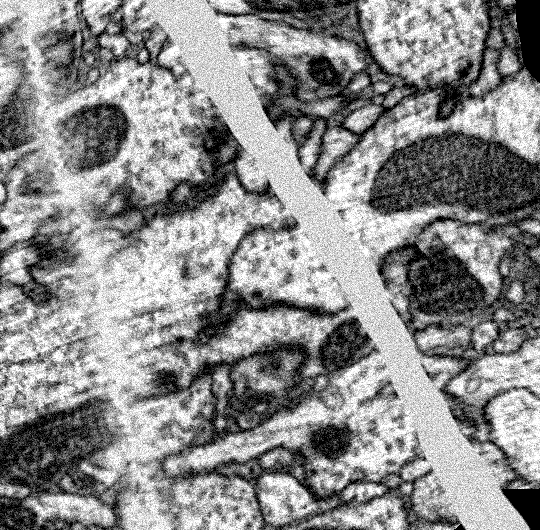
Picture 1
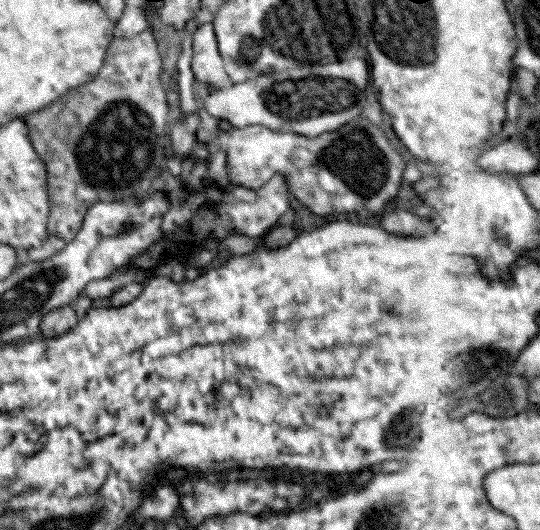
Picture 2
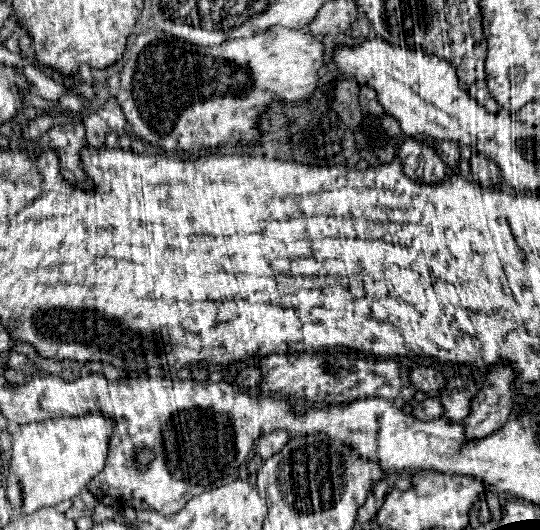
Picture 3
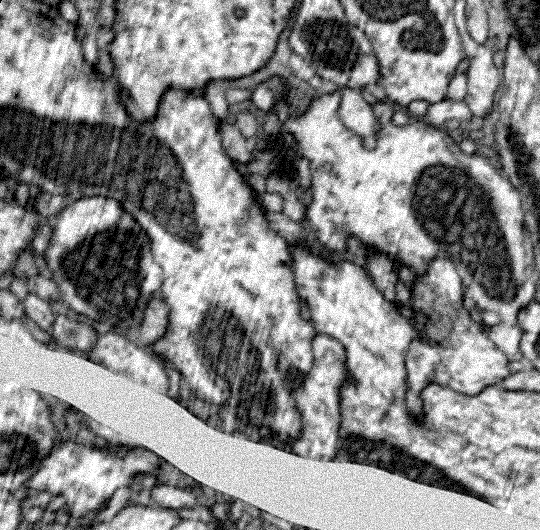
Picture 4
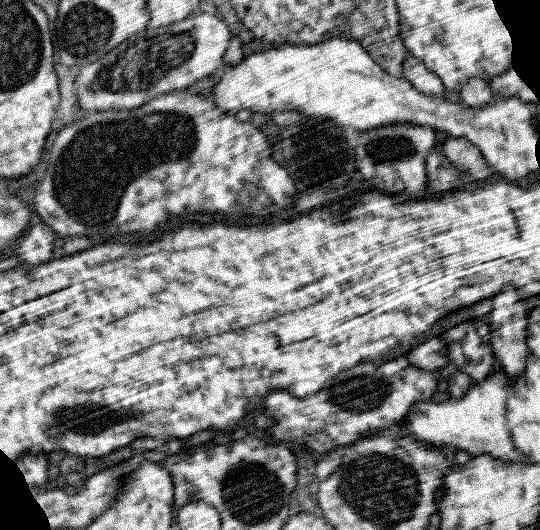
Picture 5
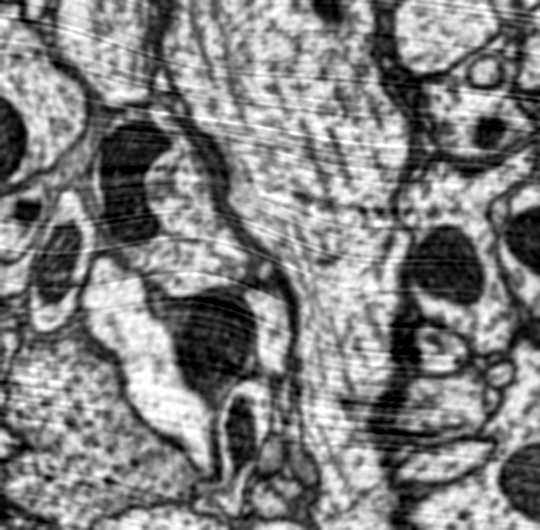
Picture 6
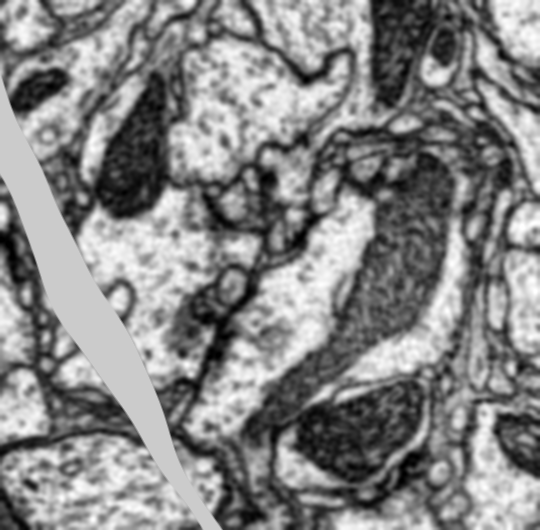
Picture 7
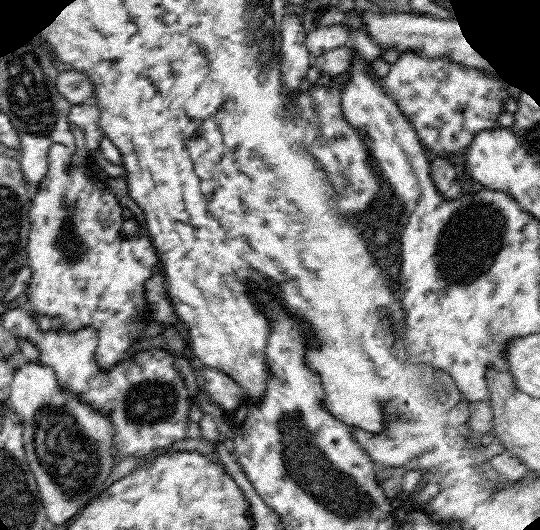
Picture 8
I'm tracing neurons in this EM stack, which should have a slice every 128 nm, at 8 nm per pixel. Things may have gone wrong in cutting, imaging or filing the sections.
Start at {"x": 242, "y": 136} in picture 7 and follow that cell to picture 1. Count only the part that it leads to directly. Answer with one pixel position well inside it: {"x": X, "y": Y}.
{"x": 14, "y": 269}

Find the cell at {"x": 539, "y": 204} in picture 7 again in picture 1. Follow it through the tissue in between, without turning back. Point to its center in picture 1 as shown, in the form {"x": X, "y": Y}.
{"x": 284, "y": 502}

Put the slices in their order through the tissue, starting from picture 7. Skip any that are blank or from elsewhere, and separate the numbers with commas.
7, 4, 1, 8, 2, 3, 5, 6

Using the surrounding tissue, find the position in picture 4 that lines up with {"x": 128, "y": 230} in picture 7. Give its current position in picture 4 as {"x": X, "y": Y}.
{"x": 414, "y": 178}

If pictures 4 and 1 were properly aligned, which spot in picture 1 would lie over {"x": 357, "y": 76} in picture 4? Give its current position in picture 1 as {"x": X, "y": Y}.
{"x": 251, "y": 2}

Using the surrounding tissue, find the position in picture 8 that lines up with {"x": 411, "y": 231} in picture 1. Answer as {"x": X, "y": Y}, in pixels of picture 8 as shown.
{"x": 331, "y": 410}

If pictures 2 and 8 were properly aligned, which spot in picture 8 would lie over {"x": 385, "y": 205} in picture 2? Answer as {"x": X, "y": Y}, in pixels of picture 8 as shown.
{"x": 203, "y": 393}

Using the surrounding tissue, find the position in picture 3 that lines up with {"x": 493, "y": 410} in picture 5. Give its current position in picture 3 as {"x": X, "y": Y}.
{"x": 460, "y": 434}

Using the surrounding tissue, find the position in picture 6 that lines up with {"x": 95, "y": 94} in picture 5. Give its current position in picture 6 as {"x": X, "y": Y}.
{"x": 74, "y": 195}

